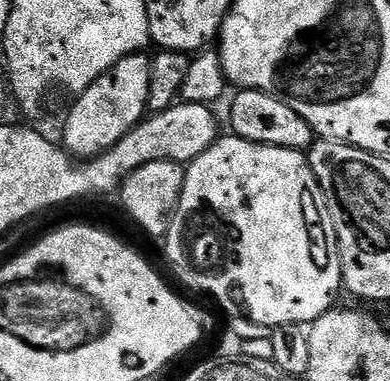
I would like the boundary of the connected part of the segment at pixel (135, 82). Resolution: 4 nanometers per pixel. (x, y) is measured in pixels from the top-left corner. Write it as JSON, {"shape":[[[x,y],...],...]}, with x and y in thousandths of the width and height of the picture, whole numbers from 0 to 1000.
{"shape":[[[356,136],[305,155],[295,176],[285,176],[244,218],[233,218],[233,228],[223,228],[190,262],[197,268],[190,270],[187,289],[179,291],[177,310],[167,318],[167,370],[162,367],[164,388],[190,415],[236,417],[259,409],[285,386],[295,386],[295,375],[305,375],[305,365],[315,365],[315,354],[333,349],[374,304],[382,283],[377,249],[387,228],[387,157],[372,147],[369,136]]]}

